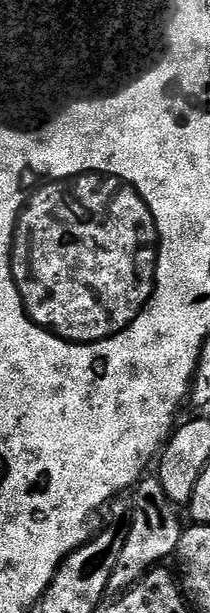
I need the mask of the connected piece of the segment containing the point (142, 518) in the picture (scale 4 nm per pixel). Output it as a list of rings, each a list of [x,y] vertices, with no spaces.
[[[146,478],[133,489],[132,507],[128,515],[126,541],[120,549],[120,556],[112,569],[106,591],[121,594],[133,588],[146,577],[151,568],[157,568],[178,551],[178,543],[184,531],[184,524],[178,521],[179,509],[166,497],[164,488],[157,478]]]

